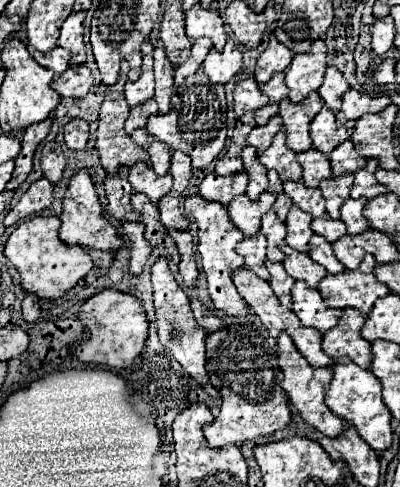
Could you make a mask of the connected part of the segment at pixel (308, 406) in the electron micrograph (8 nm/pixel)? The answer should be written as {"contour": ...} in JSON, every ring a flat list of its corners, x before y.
{"contour":[[283,332,277,338,277,346,279,346,279,368,283,370,283,390,287,392,291,404,295,404,295,408,299,410,301,418,305,424,309,424,311,428,315,428,317,432,321,432,327,438,337,438,343,430,345,430,345,422,341,418,337,418,325,404,325,392,329,386,329,380,333,378,333,370,331,368,311,368,309,362,301,356,301,352,295,348,293,340]]}

